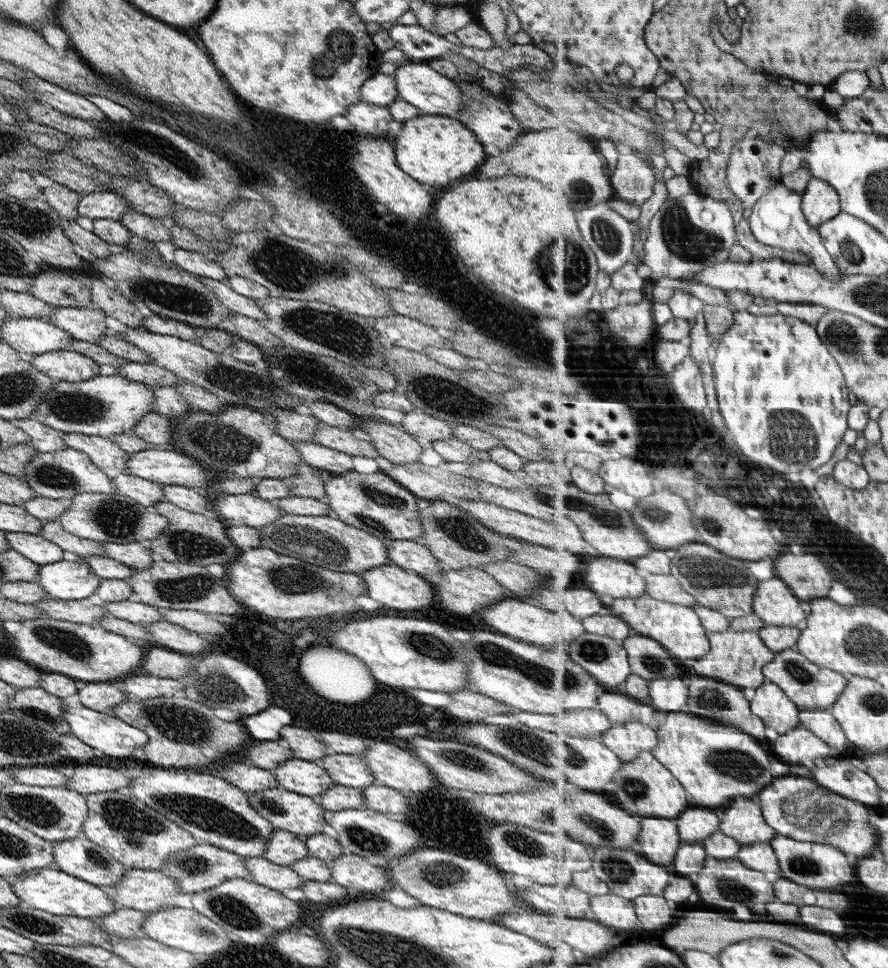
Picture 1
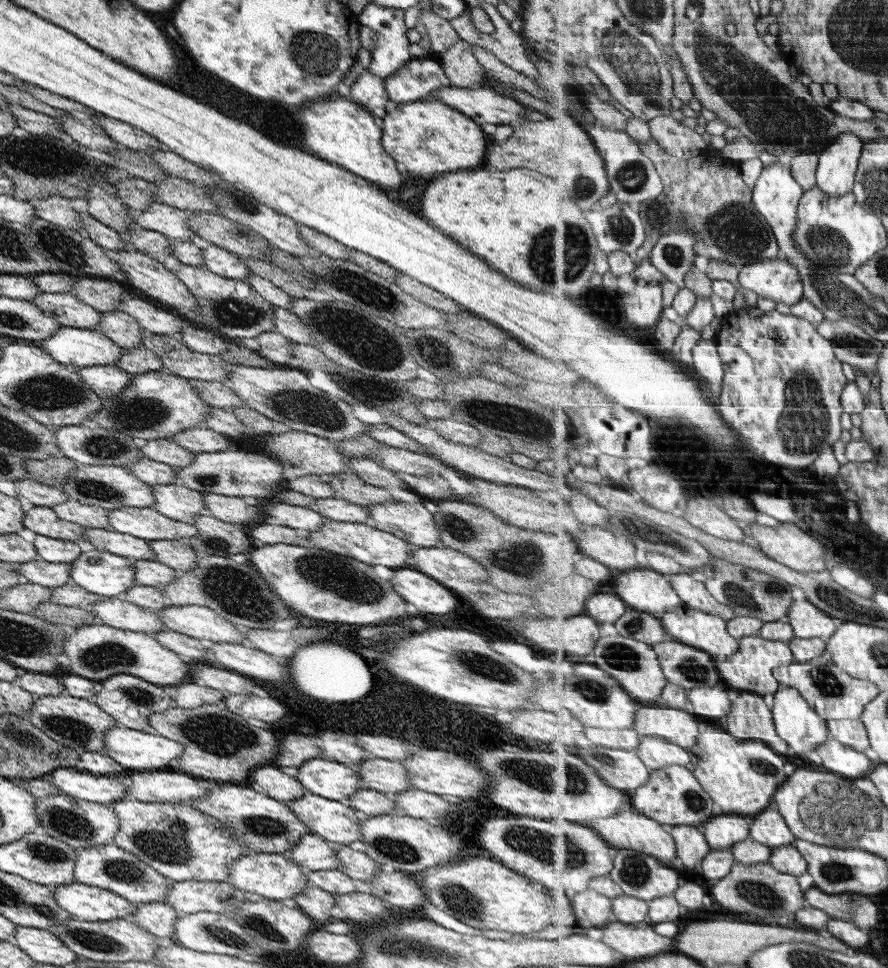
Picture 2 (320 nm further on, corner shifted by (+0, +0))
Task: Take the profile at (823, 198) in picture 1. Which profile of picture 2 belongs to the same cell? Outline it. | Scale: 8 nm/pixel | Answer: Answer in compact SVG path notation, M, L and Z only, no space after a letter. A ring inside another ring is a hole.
M846 132L819 154L817 185L821 190L834 197L854 190L864 145L859 135Z

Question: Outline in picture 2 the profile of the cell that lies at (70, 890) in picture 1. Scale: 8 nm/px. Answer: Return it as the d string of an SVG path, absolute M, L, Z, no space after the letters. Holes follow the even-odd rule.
M73 881L57 885L52 891L55 904L73 919L85 922L113 921L133 915L134 903L118 894Z

